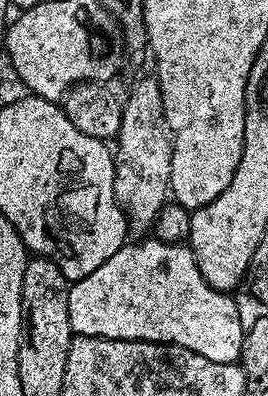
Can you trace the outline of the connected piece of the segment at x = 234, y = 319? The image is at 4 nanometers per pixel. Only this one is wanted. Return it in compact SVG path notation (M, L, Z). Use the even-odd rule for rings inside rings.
M156 239L148 240L142 245L122 245L103 267L95 267L91 275L70 284L69 314L74 334L124 341L156 341L190 349L215 363L240 362L247 329L237 310L238 302L232 301L229 293L221 293L206 283L188 244L168 245Z

